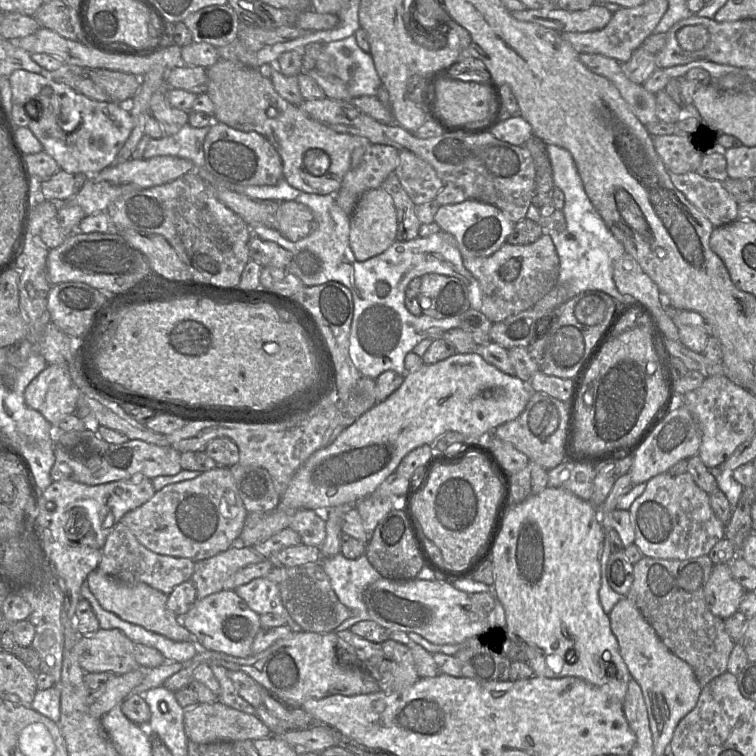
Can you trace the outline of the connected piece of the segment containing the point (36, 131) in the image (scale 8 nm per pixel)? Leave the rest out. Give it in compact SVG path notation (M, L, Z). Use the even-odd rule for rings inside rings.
M26 70L13 71L8 80L13 104L18 104L27 111L29 129L61 170L89 176L114 163L134 127L127 105L90 99L63 82ZM75 122L78 122L76 127L73 126Z

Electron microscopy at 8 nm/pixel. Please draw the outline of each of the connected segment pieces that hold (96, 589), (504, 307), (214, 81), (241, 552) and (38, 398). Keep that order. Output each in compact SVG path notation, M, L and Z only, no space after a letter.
M97 569L87 576L86 582L102 608L114 613L122 620L140 625L173 641L195 641L192 634L183 625L181 618L168 609L168 595L163 592L142 582L135 584L122 582Z
M543 234L537 241L527 245L505 242L492 255L463 258L463 263L480 284L480 311L492 323L496 323L533 307L549 293L557 285L560 262L551 237Z
M219 60L206 70L208 88L206 94L214 103L214 119L236 130L255 131L264 136L278 151L283 163L286 181L301 192L319 195L335 194L340 188L345 174L351 169L354 150L353 135L339 133L325 124L309 117L299 106L290 104L274 88L270 78L260 74L258 69L237 61Z
M236 543L211 558L196 561L192 581L196 587L197 600L223 590L226 581L237 571L265 559L253 548Z
M48 364L28 385L24 399L55 429L64 417L75 413L79 406L78 389L64 365Z

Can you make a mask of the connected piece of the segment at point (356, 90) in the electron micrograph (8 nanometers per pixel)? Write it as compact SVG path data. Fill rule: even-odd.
M355 35L326 43L325 47L335 60L336 76L348 85L351 100L364 95L377 95L381 80L374 60L370 53L359 47ZM344 49L350 51L348 56L343 53Z

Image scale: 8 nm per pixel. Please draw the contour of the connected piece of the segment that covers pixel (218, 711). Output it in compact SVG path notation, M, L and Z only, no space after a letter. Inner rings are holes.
M221 701L197 703L191 708L184 708L184 729L188 740L208 744L218 741L242 741L267 738L272 735L268 727L254 714L228 707Z

